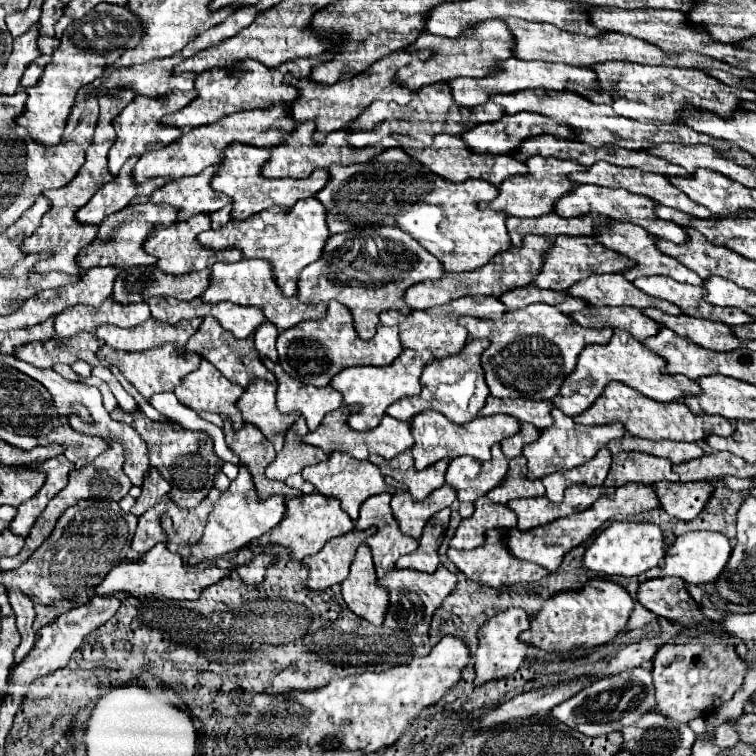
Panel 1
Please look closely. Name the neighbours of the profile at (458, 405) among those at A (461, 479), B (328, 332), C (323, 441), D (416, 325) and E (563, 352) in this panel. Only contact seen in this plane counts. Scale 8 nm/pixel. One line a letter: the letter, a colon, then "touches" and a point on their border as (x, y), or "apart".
A: apart
B: apart
C: touches (396, 418)
D: touches (453, 354)
E: touches (480, 361)

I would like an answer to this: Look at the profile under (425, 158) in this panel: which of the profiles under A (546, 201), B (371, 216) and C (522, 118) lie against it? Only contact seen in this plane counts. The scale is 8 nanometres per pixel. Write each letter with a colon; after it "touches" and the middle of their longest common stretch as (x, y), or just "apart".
A: touches (515, 174)
B: touches (443, 177)
C: touches (479, 153)

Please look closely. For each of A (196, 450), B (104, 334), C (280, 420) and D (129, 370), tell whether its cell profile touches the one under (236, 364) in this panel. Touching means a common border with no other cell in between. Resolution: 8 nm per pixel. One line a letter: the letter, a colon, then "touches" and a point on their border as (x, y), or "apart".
A: apart
B: touches (192, 334)
C: touches (260, 379)
D: touches (194, 353)

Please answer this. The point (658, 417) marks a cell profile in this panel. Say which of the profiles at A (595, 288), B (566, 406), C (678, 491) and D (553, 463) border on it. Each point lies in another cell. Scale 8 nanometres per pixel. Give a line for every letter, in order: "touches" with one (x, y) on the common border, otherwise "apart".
A: apart
B: touches (630, 387)
C: apart
D: touches (600, 424)

